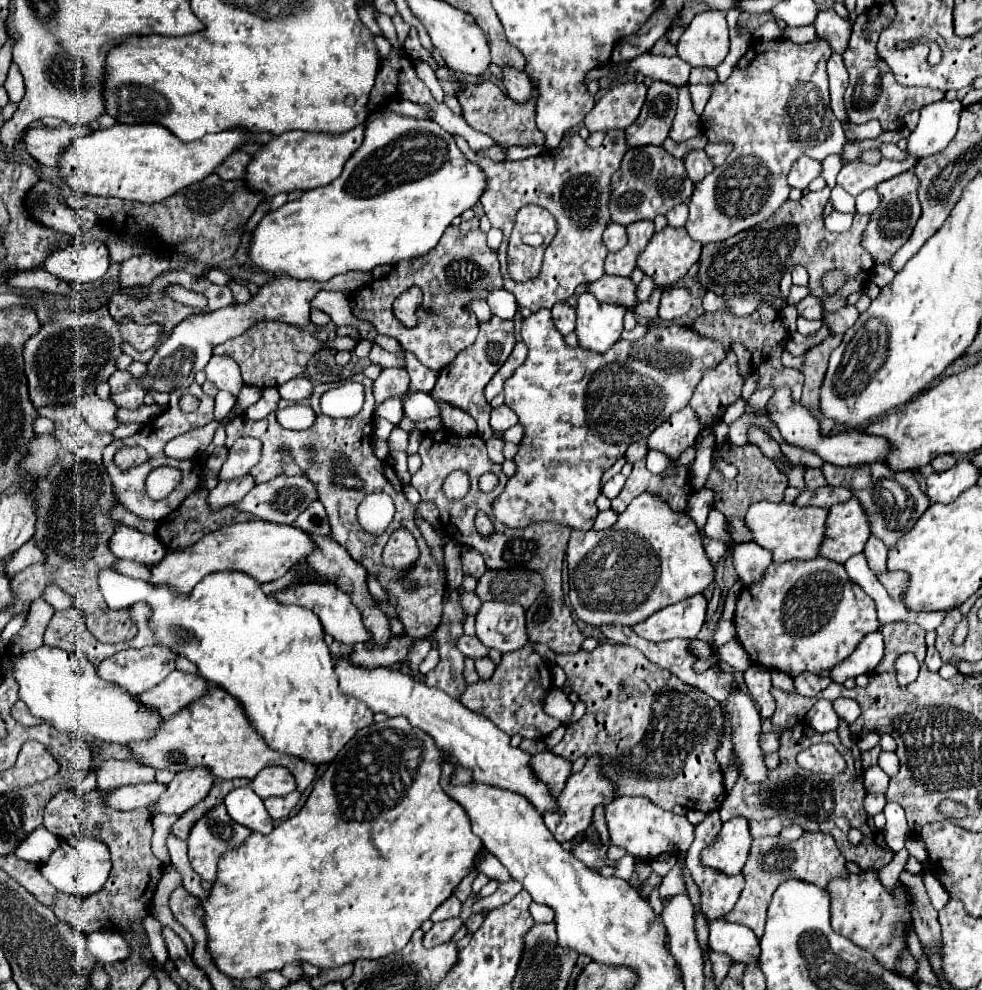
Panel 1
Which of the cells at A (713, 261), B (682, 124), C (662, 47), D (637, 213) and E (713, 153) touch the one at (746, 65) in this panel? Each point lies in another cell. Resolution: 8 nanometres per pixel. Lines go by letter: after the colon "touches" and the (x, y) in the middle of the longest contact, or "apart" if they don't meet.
A: touches (749, 228)
B: touches (701, 123)
C: apart
D: touches (691, 194)
E: touches (728, 155)

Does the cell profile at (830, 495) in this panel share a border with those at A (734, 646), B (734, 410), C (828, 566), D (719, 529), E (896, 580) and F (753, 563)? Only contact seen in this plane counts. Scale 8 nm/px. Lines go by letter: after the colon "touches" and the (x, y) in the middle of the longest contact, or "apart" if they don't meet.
A: apart
B: apart
C: apart
D: apart
E: apart
F: apart

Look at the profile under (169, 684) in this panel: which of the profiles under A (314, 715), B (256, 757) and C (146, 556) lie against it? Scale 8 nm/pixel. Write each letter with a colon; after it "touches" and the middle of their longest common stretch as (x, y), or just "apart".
A: touches (204, 677)
B: touches (190, 703)
C: apart

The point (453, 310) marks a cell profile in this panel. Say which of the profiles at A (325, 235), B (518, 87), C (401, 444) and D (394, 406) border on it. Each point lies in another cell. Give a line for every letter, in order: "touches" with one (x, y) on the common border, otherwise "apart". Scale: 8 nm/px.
A: touches (428, 251)
B: apart
C: apart
D: apart

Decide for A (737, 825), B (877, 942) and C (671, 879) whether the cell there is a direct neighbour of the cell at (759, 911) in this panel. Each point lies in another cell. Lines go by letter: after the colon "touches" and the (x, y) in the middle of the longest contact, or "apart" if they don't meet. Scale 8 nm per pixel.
A: touches (750, 845)
B: touches (835, 877)
C: apart

